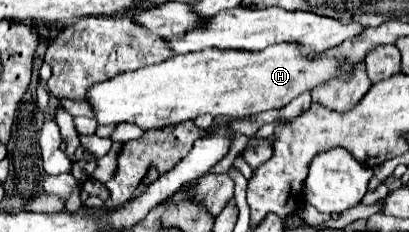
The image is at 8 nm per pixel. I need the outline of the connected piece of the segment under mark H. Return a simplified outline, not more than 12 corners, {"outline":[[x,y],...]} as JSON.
{"outline":[[298,44],[202,50],[90,86],[98,124],[284,108],[336,76]]}

